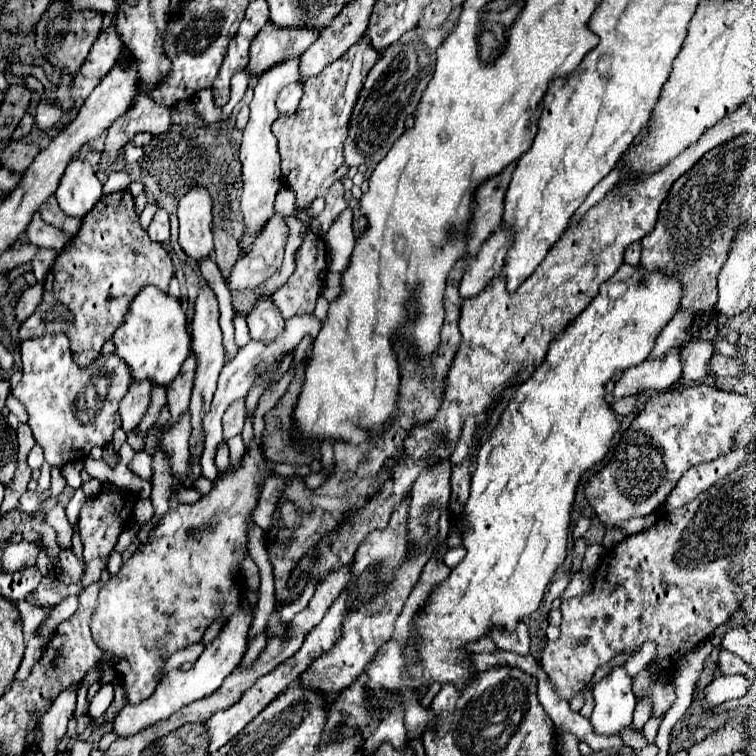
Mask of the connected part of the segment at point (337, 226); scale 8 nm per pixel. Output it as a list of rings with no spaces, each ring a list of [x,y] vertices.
[[[347,207],[338,214],[330,230],[324,234],[324,240],[328,242],[328,270],[330,272],[344,272],[344,266],[350,260],[352,248],[354,248],[354,230],[352,230],[352,210]]]

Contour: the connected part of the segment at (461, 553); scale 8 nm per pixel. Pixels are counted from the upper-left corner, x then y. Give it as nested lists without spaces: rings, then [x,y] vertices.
[[[460,546],[460,548],[450,548],[450,550],[446,552],[444,564],[448,566],[448,568],[456,568],[456,566],[464,560],[464,556],[466,556],[466,548],[464,548],[464,546]]]

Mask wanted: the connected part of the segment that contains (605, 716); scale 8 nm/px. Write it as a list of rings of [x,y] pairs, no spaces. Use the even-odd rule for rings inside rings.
[[[616,666],[606,678],[602,678],[598,684],[594,684],[592,694],[594,694],[596,706],[592,710],[590,722],[598,736],[618,736],[632,724],[632,712],[636,706],[636,698],[632,694],[632,678],[622,668]]]

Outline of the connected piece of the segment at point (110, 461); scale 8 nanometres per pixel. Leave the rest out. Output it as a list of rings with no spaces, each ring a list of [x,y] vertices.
[[[112,442],[110,444],[106,444],[104,446],[104,454],[102,454],[102,460],[110,466],[110,468],[114,468],[114,466],[118,466],[118,462],[120,462],[120,454],[114,450],[114,446],[112,446]]]

